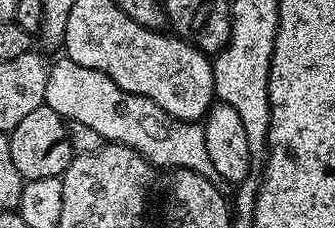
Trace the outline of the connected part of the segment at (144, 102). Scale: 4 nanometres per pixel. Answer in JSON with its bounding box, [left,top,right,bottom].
[44,57,165,169]

